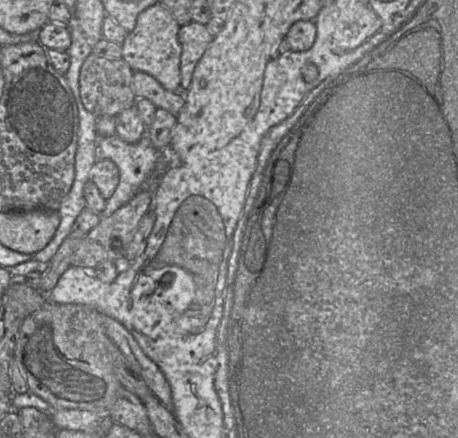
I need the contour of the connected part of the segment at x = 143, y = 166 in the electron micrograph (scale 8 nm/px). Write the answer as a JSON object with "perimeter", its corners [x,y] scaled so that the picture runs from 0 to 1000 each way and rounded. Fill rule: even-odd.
{"perimeter":[[[214,306],[210,322],[212,363],[240,363],[260,386],[260,418],[249,441],[231,457],[229,477],[218,486],[221,498],[234,495],[273,468],[312,427],[334,397],[341,377],[356,354],[356,345],[338,338],[323,311],[314,311],[299,326],[269,322],[255,306],[227,313]]]}

